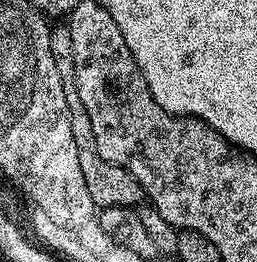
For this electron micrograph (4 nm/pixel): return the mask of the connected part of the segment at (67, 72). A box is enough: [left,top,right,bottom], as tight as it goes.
[50,22,146,210]

